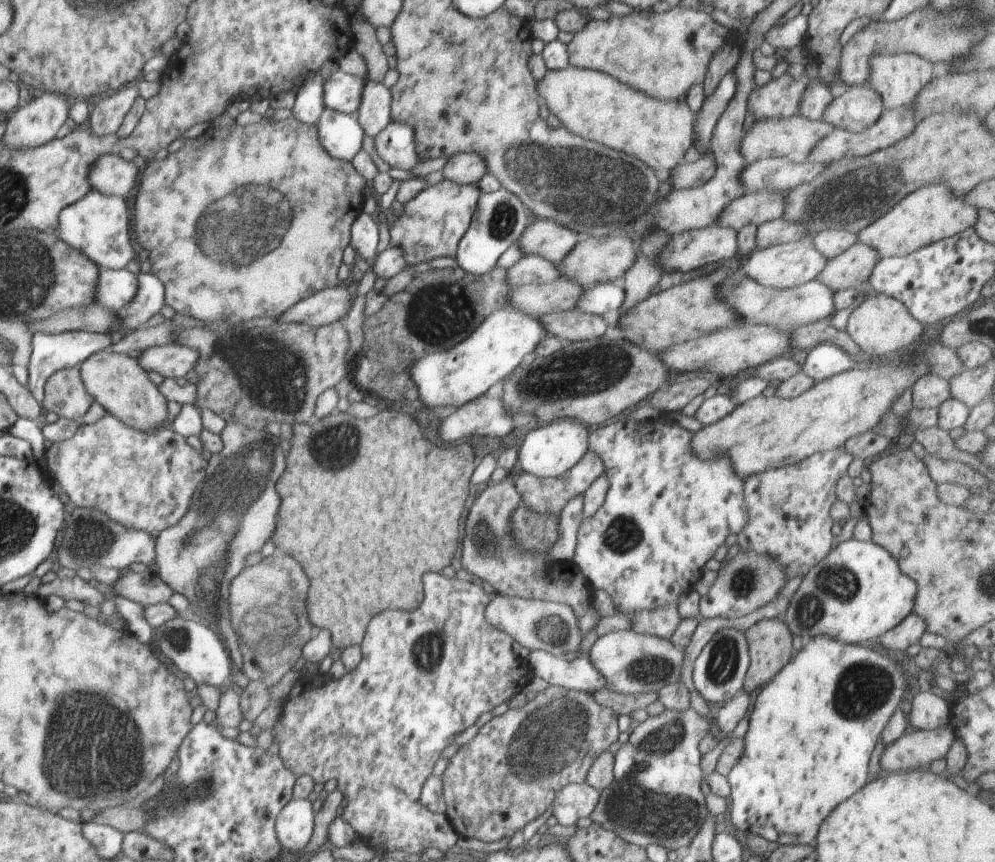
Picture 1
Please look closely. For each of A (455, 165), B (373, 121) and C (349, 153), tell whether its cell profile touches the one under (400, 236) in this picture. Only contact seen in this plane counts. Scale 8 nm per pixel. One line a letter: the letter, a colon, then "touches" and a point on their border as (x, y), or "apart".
A: touches (458, 183)
B: apart
C: apart

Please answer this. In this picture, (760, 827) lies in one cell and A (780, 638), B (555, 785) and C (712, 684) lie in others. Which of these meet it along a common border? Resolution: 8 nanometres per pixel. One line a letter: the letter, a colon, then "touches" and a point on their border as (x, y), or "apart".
A: touches (779, 669)
B: apart
C: apart

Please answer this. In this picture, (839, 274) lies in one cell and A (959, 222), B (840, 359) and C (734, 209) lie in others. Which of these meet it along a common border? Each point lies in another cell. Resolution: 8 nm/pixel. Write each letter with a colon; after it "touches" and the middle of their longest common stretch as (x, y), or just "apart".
A: touches (869, 247)
B: apart
C: apart

